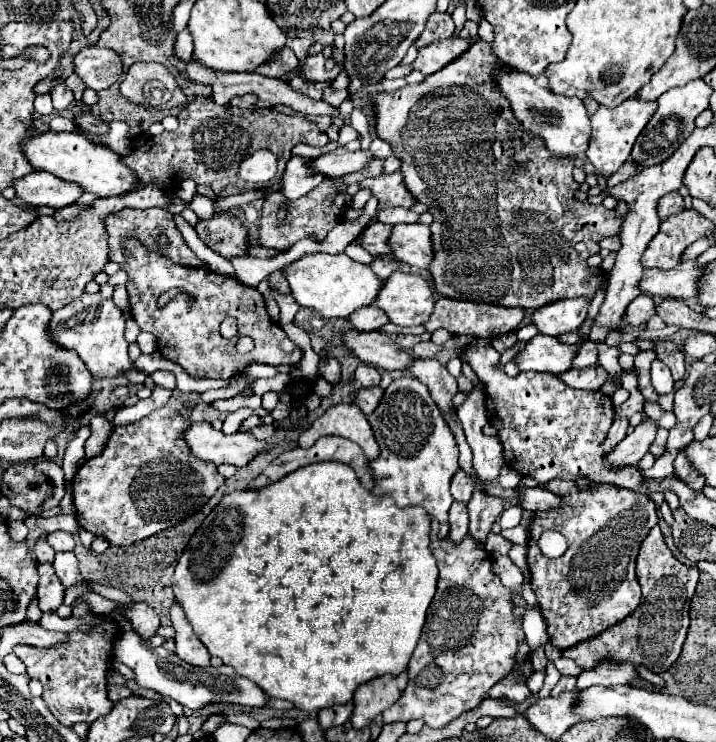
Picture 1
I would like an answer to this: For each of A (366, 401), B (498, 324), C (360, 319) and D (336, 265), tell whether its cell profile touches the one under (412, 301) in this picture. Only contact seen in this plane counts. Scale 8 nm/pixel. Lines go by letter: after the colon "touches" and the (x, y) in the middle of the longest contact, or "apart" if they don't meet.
A: apart
B: touches (429, 314)
C: touches (382, 310)
D: touches (377, 294)

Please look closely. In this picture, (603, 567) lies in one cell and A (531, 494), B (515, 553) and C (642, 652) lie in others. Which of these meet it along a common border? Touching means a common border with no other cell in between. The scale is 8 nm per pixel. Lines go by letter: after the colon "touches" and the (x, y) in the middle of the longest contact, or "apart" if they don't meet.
A: touches (553, 493)
B: touches (526, 559)
C: touches (640, 595)

